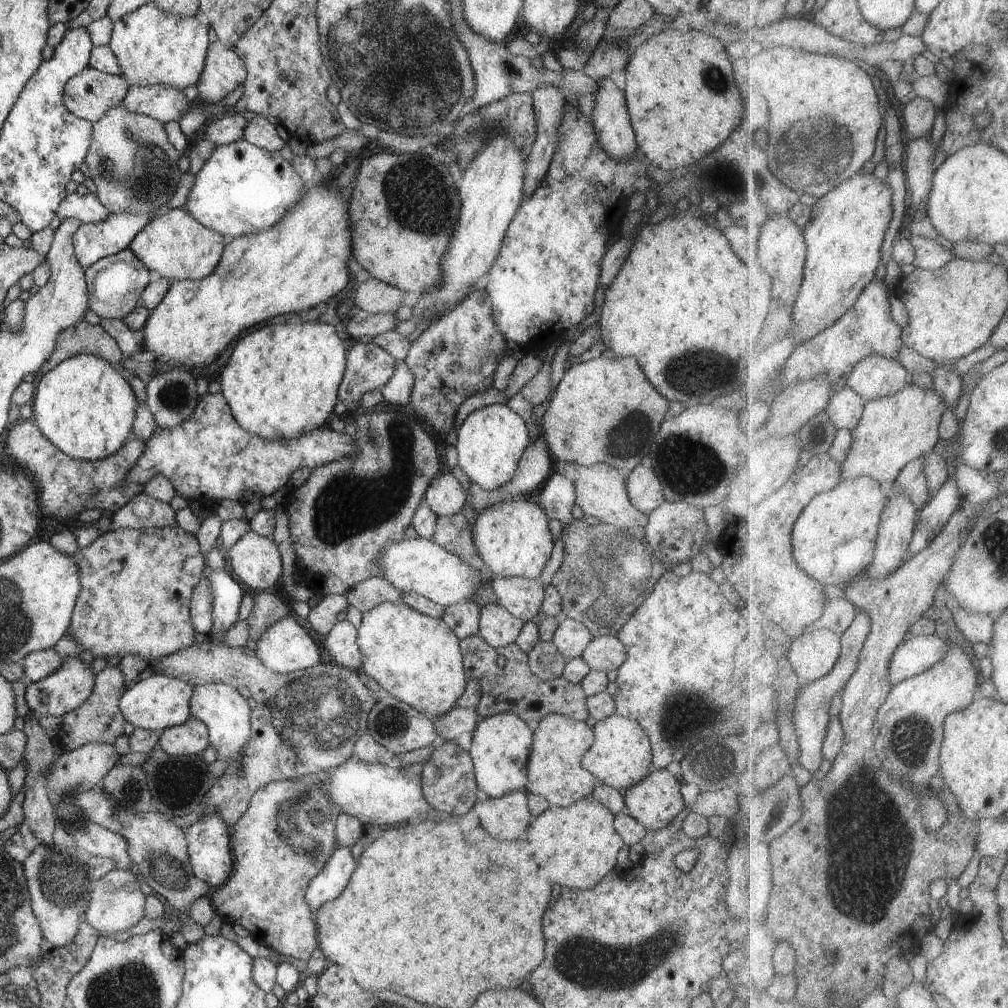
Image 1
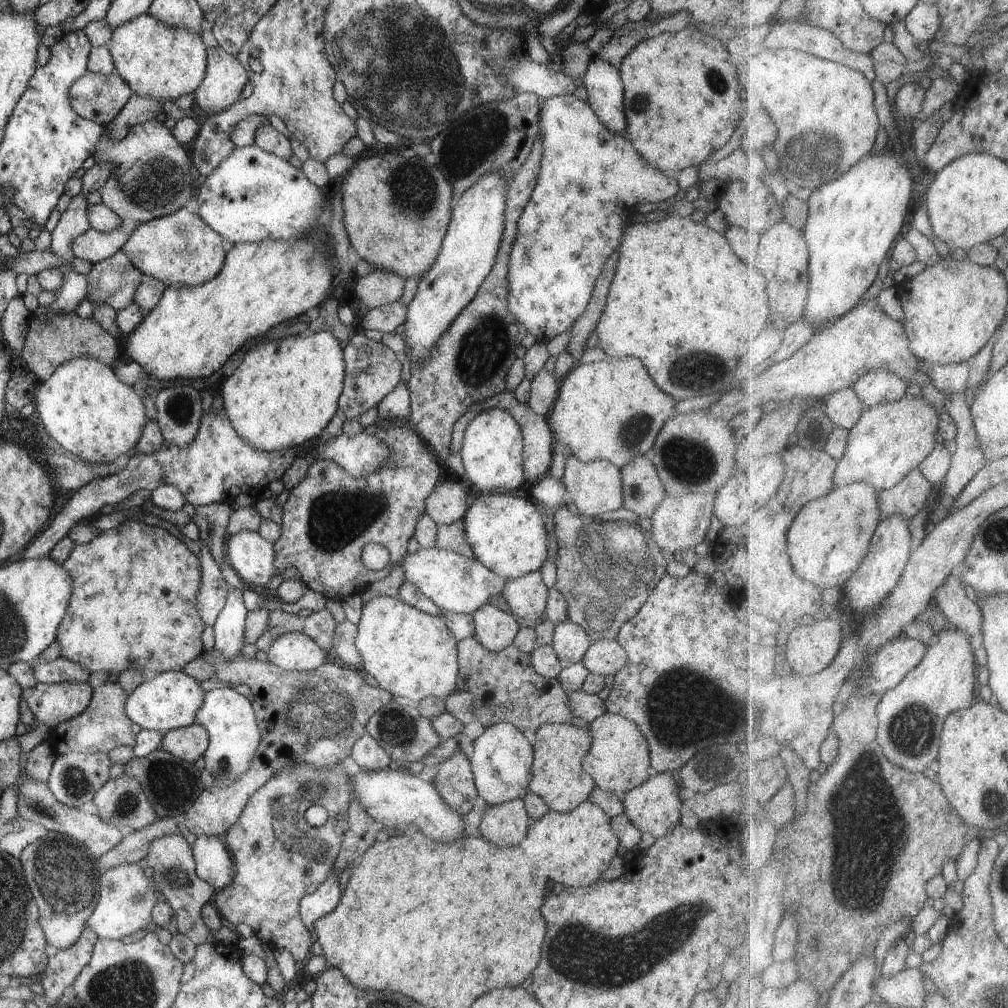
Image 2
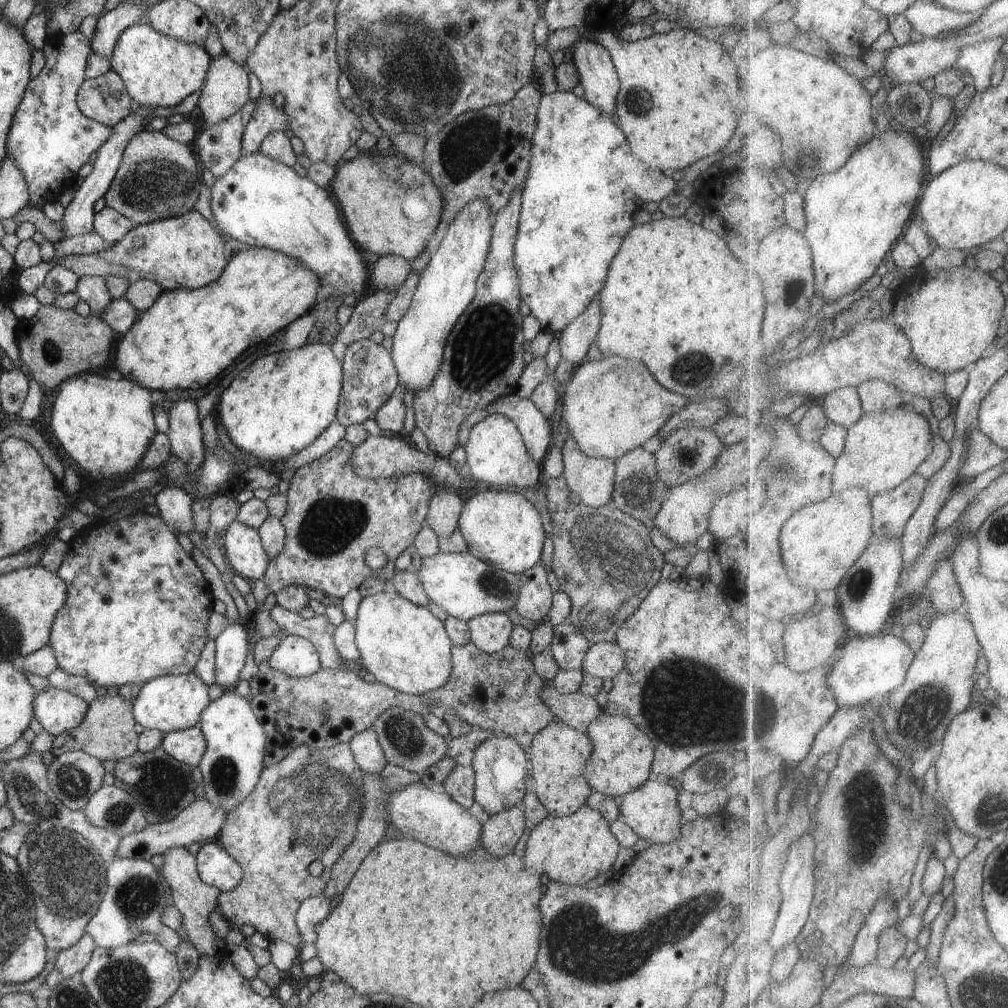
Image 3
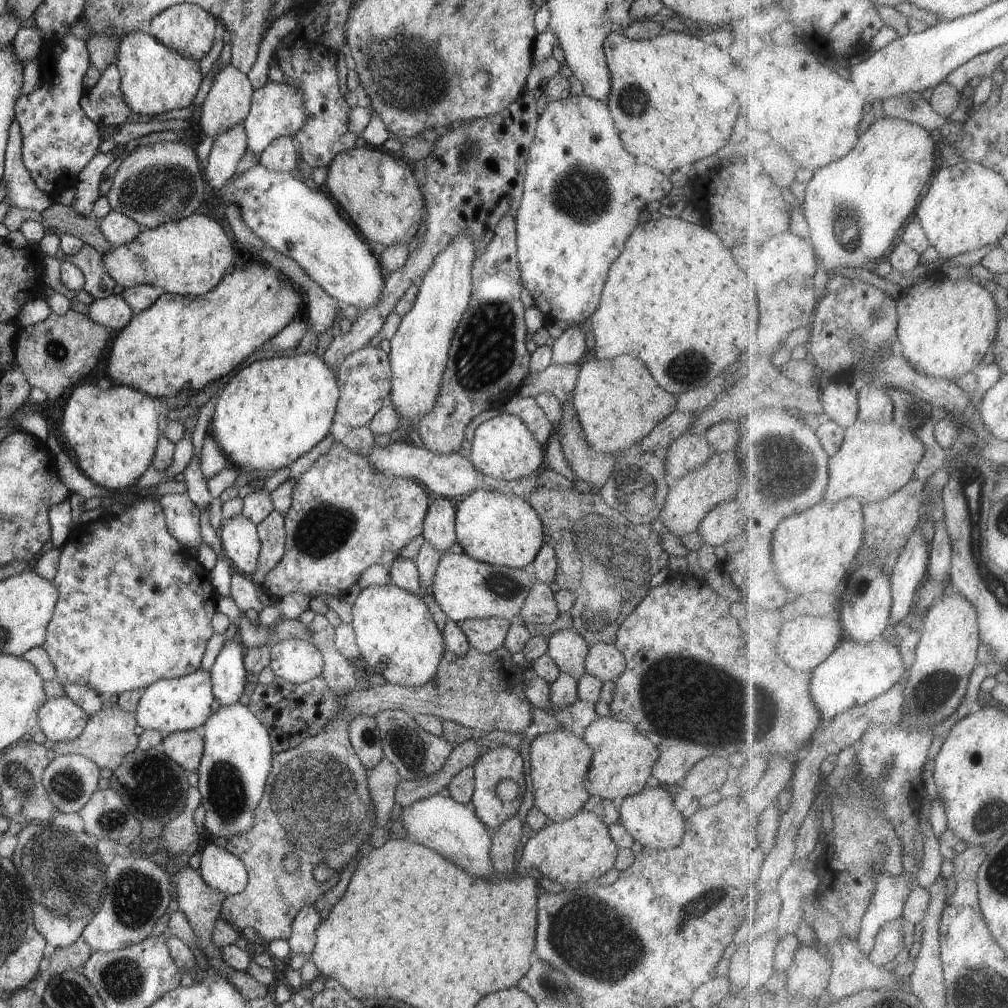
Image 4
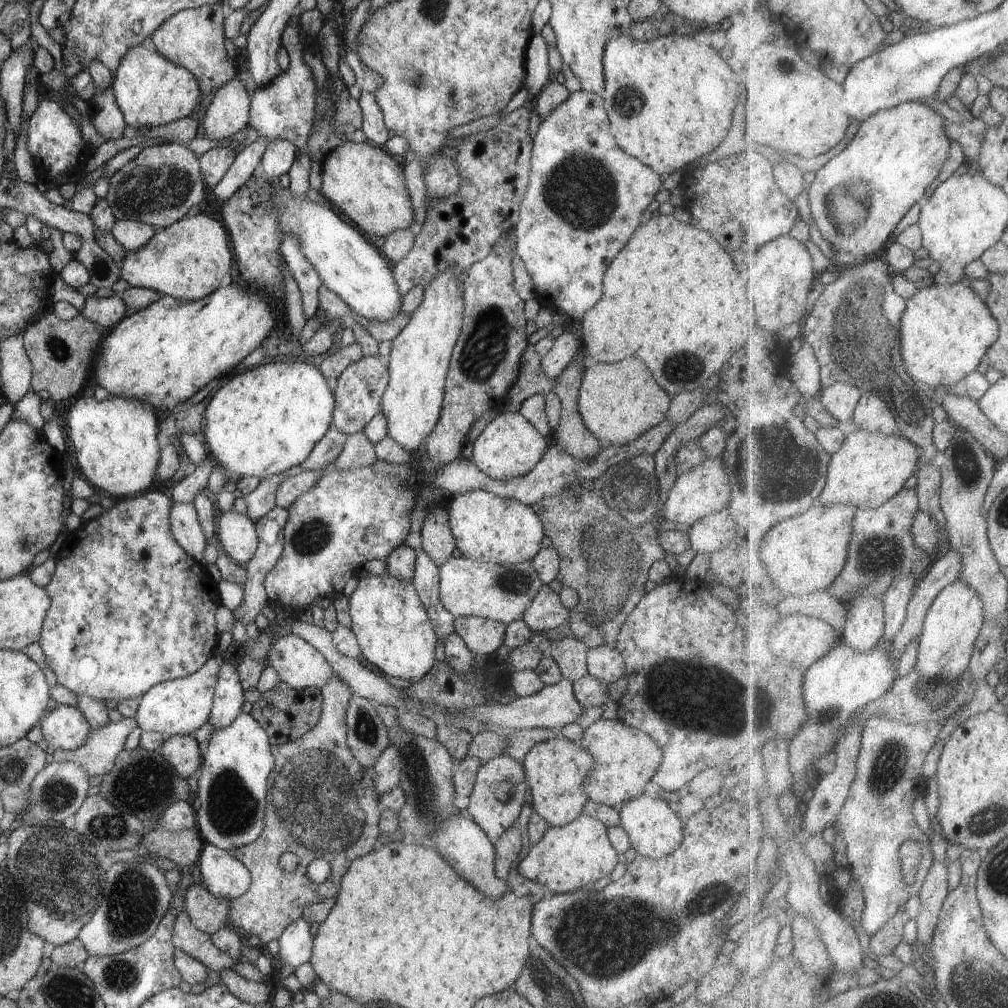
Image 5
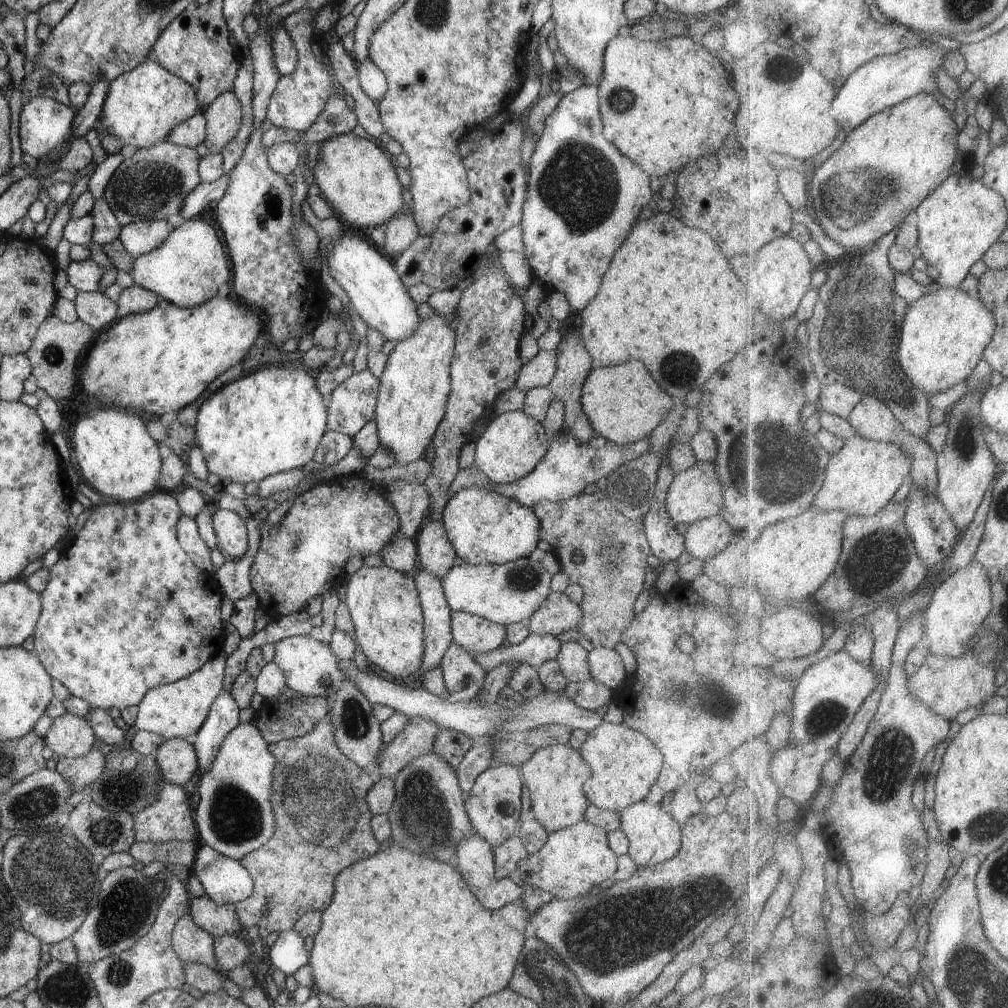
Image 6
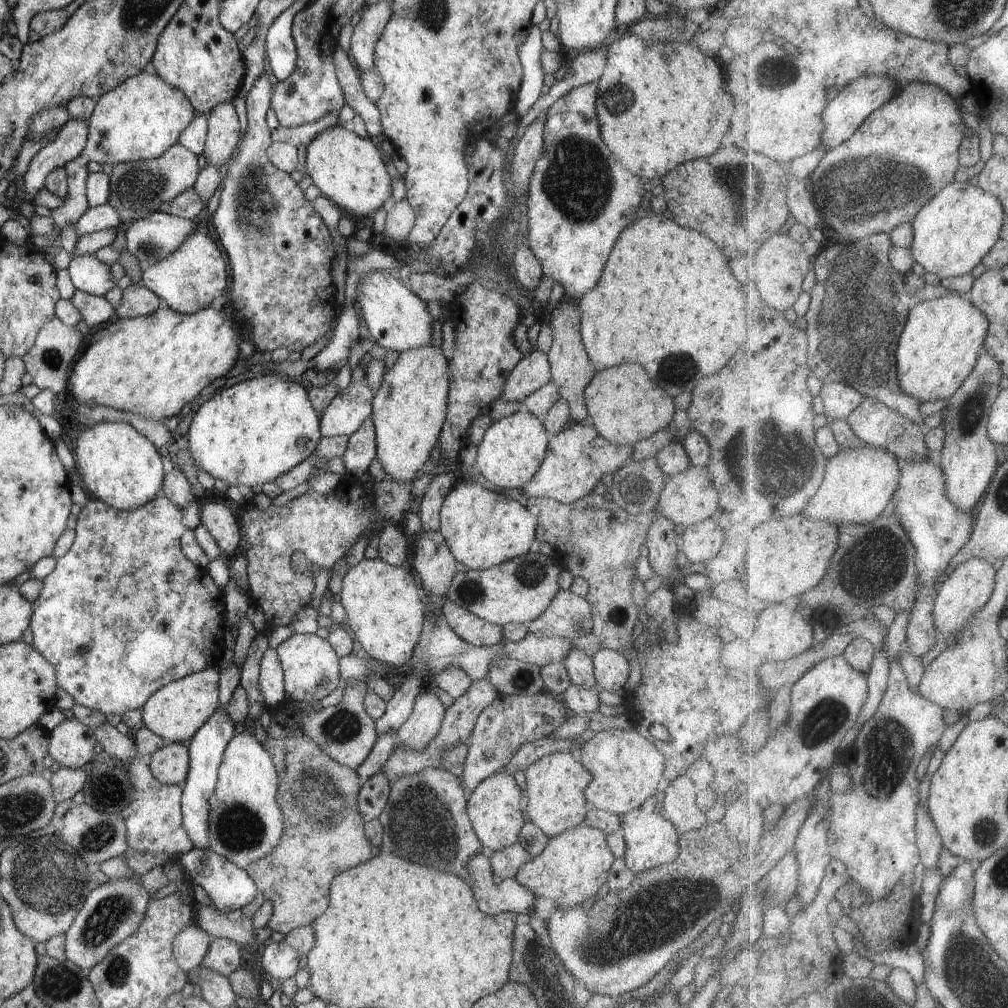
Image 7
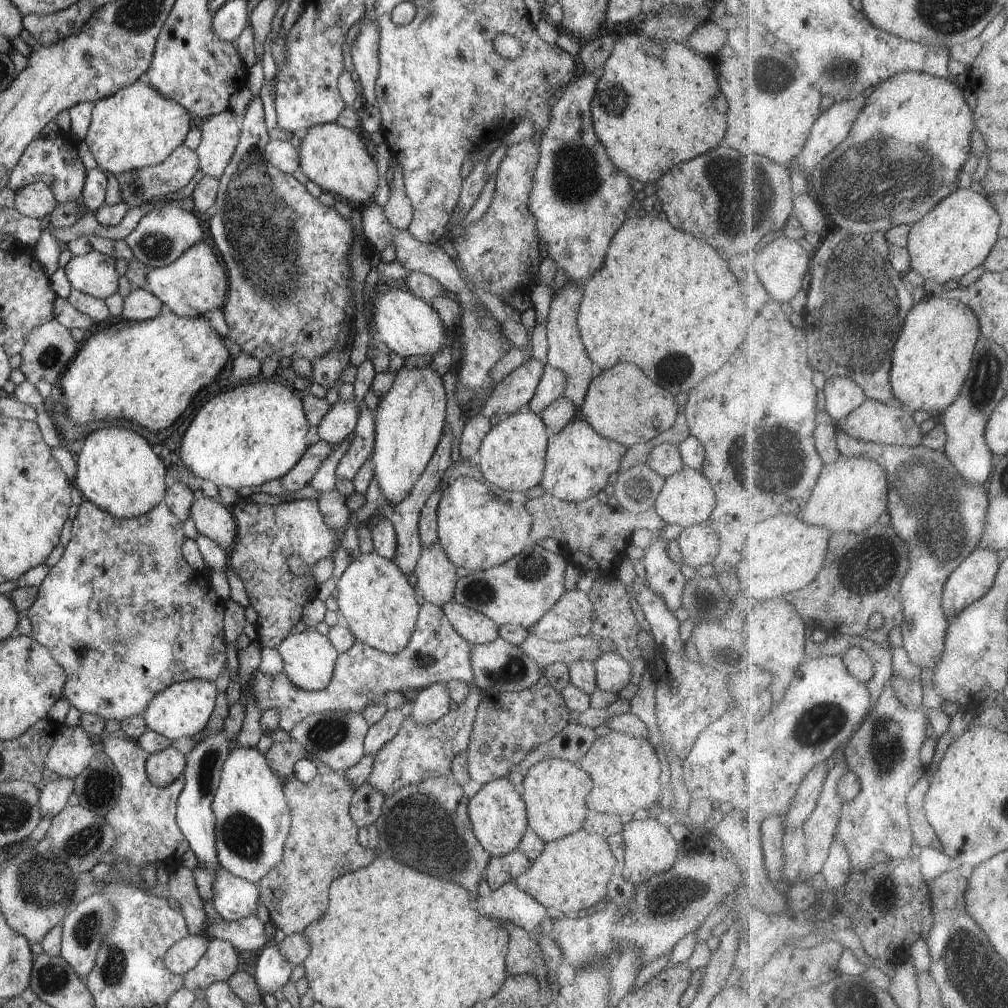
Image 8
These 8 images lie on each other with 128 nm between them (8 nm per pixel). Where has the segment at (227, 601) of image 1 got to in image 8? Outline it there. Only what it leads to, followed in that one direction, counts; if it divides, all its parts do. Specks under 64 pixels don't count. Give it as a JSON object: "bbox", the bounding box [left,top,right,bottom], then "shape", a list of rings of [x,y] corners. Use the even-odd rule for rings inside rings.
{"bbox":[177,731,230,902],"shape":[[[222,731],[213,735],[204,735],[185,755],[186,764],[183,770],[185,785],[177,800],[177,825],[185,841],[198,859],[199,865],[192,871],[195,885],[203,902],[213,899],[215,871],[219,868],[215,847],[215,816],[211,807],[218,788],[224,761],[229,755],[230,741]]]}

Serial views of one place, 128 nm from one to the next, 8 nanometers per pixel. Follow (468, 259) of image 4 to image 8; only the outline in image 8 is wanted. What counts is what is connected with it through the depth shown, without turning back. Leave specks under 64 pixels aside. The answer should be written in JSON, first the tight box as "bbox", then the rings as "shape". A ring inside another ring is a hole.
{"bbox":[370,366,446,505],"shape":[[[430,366],[396,372],[394,384],[379,398],[375,410],[375,443],[370,460],[374,464],[373,476],[378,482],[381,501],[397,505],[409,497],[428,466],[446,422],[446,392],[442,379]]]}

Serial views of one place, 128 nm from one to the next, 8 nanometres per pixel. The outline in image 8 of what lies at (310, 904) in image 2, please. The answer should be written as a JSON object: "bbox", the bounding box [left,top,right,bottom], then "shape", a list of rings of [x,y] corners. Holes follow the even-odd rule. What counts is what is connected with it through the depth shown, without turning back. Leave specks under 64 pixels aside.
{"bbox":[254,942,292,996],"shape":[[[273,942],[260,952],[256,960],[254,978],[262,996],[280,990],[290,980],[292,964]]]}

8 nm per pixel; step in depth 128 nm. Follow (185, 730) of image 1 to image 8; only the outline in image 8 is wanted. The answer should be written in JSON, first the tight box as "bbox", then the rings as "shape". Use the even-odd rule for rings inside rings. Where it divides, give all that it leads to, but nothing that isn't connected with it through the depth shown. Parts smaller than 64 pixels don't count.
{"bbox":[145,746,186,787],"shape":[[[170,746],[148,755],[145,771],[154,786],[165,787],[183,774],[186,761],[186,757],[176,747]]]}

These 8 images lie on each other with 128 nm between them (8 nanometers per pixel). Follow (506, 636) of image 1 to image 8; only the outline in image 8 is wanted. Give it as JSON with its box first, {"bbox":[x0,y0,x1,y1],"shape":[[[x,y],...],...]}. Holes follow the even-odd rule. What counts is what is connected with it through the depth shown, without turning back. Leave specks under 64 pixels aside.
{"bbox":[442,601,499,645],"shape":[[[456,601],[442,608],[454,630],[471,645],[489,643],[499,637],[499,626],[485,614]]]}

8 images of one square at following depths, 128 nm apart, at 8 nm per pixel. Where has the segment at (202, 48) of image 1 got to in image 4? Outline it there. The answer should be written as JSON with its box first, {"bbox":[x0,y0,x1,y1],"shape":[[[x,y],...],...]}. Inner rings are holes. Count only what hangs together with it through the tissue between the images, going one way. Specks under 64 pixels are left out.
{"bbox":[116,30,202,116],"shape":[[[141,30],[121,38],[117,46],[116,66],[121,74],[120,90],[132,114],[156,116],[178,108],[192,109],[202,82],[199,62],[170,50],[150,33]]]}

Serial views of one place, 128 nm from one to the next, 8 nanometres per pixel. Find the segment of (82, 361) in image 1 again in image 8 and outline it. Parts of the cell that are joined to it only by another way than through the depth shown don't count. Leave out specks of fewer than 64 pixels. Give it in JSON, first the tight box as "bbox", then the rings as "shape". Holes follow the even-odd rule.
{"bbox":[72,428,167,519],"shape":[[[102,428],[86,437],[84,446],[78,457],[75,457],[76,474],[73,476],[72,485],[77,488],[84,499],[93,502],[100,510],[119,519],[133,519],[141,517],[164,500],[167,491],[164,478],[167,475],[166,466],[155,452],[156,446],[148,444],[148,441],[136,432],[117,428]]]}

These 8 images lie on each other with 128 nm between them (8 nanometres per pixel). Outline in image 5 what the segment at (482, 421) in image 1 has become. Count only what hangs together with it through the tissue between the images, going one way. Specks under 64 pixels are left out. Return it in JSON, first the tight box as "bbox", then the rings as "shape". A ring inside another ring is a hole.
{"bbox":[471,412,546,481],"shape":[[[500,412],[472,444],[471,461],[490,478],[509,481],[528,474],[540,462],[546,446],[545,436],[519,412]]]}

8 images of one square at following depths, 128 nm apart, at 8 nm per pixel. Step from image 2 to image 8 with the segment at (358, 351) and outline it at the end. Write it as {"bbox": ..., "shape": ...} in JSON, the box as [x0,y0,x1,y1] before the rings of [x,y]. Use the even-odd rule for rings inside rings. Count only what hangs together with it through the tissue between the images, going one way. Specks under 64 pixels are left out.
{"bbox":[317,399,359,447],"shape":[[[356,399],[338,401],[330,407],[317,426],[318,436],[333,447],[339,445],[355,429],[359,410]]]}

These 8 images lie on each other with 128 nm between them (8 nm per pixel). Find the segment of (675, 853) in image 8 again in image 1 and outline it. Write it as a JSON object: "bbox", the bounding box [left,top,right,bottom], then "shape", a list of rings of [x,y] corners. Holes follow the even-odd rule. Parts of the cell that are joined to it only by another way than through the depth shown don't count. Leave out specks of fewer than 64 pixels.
{"bbox":[623,769,684,831],"shape":[[[656,769],[650,772],[638,784],[627,789],[623,797],[626,812],[648,831],[665,829],[684,810],[684,799],[679,791],[681,783],[682,781],[673,776],[667,769]]]}

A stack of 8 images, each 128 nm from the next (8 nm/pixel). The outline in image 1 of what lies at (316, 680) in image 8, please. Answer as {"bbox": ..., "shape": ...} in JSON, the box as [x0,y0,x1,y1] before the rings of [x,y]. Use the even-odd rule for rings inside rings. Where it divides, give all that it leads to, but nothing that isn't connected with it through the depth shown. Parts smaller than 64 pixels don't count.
{"bbox":[257,614,322,673],"shape":[[[290,614],[269,626],[257,646],[257,657],[277,673],[310,669],[322,658],[320,644]]]}

